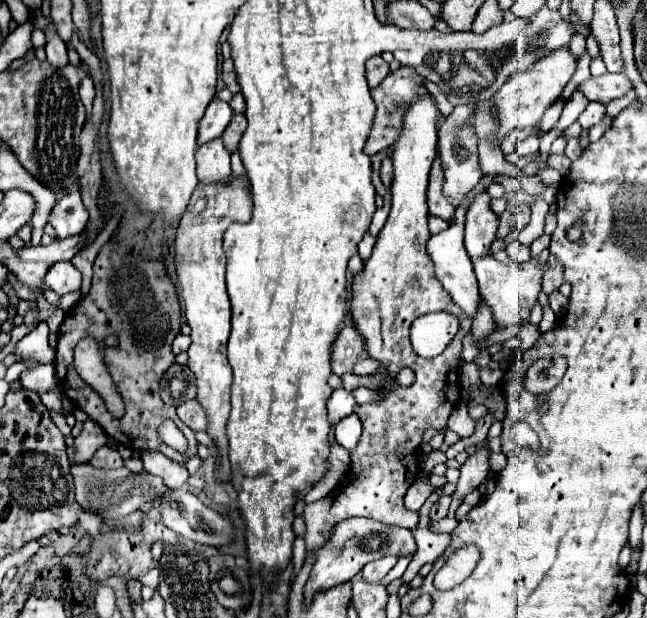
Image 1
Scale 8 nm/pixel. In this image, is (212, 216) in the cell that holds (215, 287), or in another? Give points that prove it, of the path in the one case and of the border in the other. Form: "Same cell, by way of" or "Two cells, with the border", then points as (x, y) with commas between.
Same cell, by way of (209, 252)

